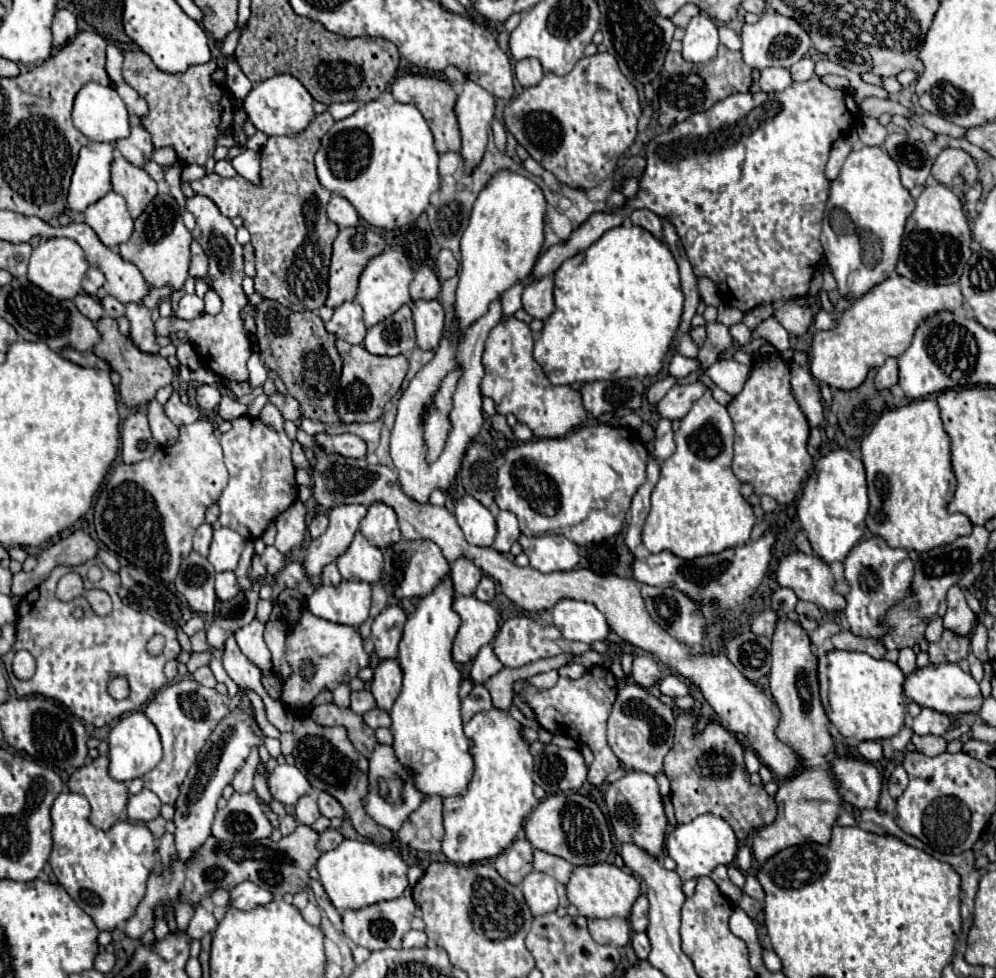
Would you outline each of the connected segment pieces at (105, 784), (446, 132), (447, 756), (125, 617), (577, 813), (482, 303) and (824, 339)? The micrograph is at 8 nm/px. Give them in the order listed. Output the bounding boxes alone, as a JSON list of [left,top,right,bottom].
[[67,757,127,831],[391,73,461,153],[391,575,471,797],[3,557,181,727],[525,793,611,865],[453,171,545,339],[809,273,961,391]]

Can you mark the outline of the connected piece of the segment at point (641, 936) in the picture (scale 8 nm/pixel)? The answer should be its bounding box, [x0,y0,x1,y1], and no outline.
[631,933,651,959]

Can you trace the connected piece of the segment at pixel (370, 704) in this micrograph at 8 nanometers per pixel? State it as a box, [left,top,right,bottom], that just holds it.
[351,691,377,715]

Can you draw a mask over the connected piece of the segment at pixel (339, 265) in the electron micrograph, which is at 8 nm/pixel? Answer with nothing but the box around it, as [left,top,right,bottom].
[325,225,385,309]

